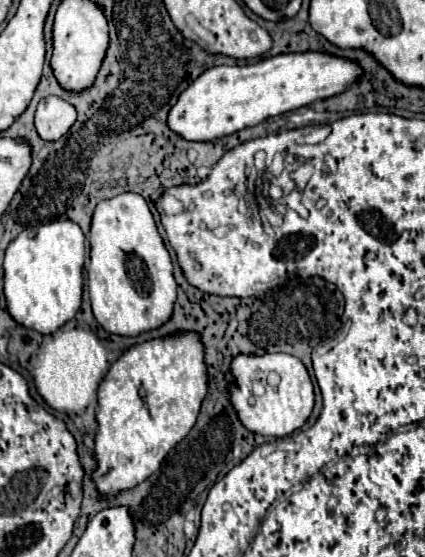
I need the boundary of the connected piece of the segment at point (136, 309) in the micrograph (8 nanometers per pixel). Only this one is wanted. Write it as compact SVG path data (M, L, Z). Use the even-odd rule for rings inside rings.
M124 192L110 200L102 200L92 216L90 228L90 268L88 268L88 282L90 282L90 302L92 312L98 324L118 336L138 336L148 330L156 330L166 320L170 320L170 312L174 310L176 300L176 280L172 276L172 260L164 242L156 230L152 212L146 200L140 194Z

